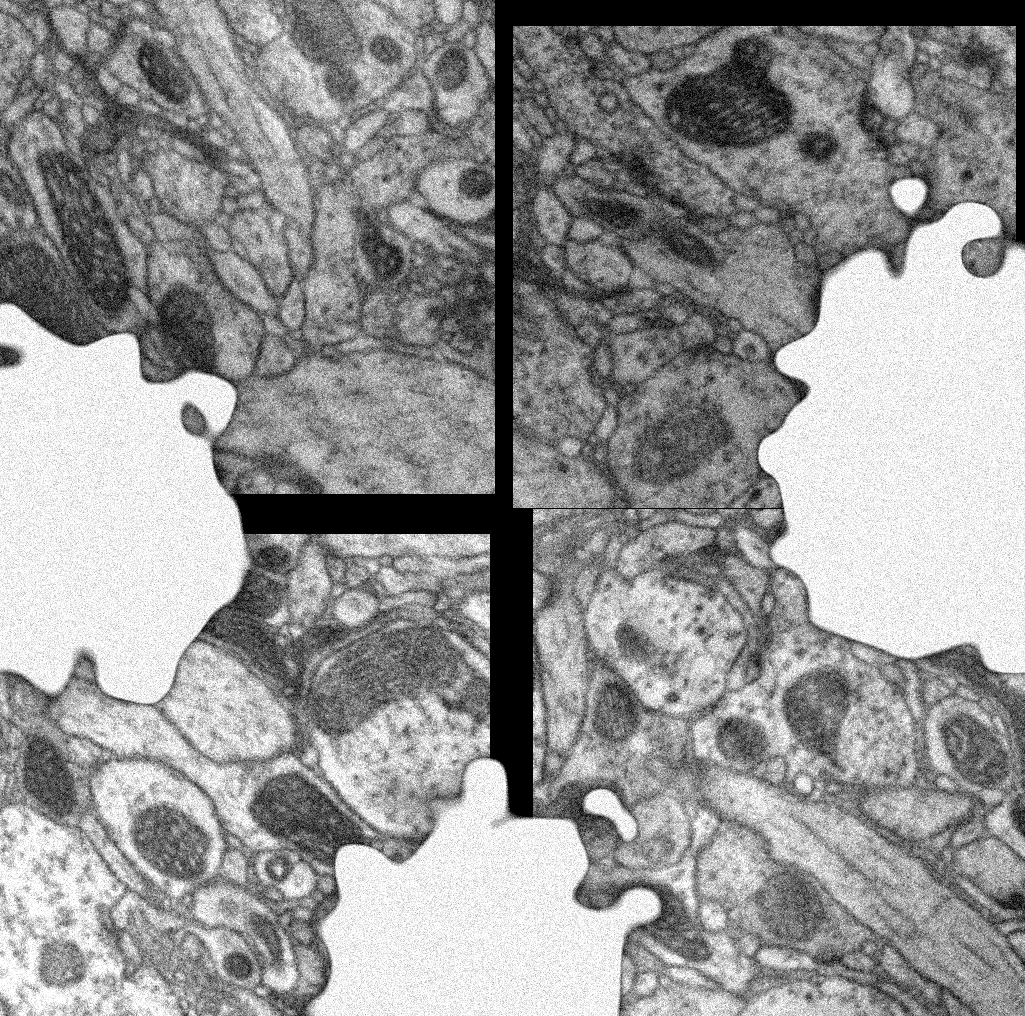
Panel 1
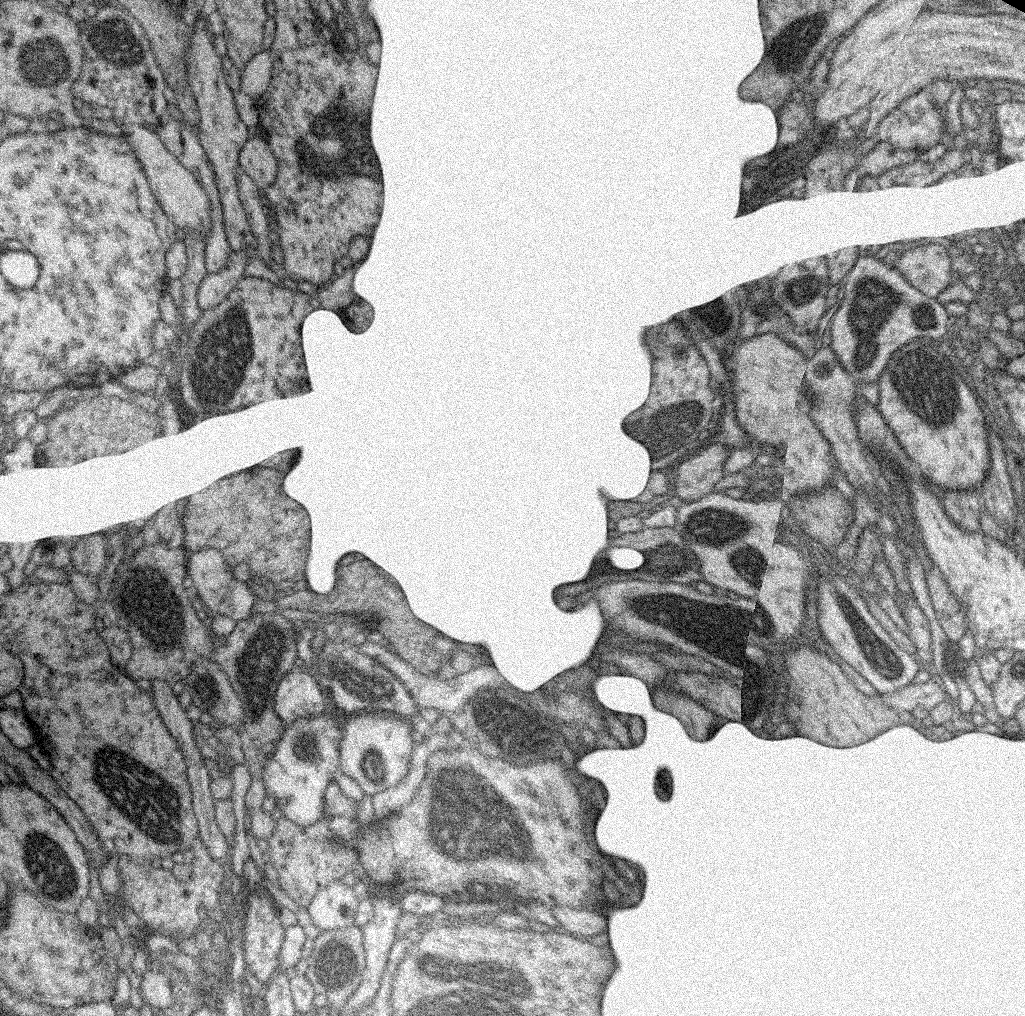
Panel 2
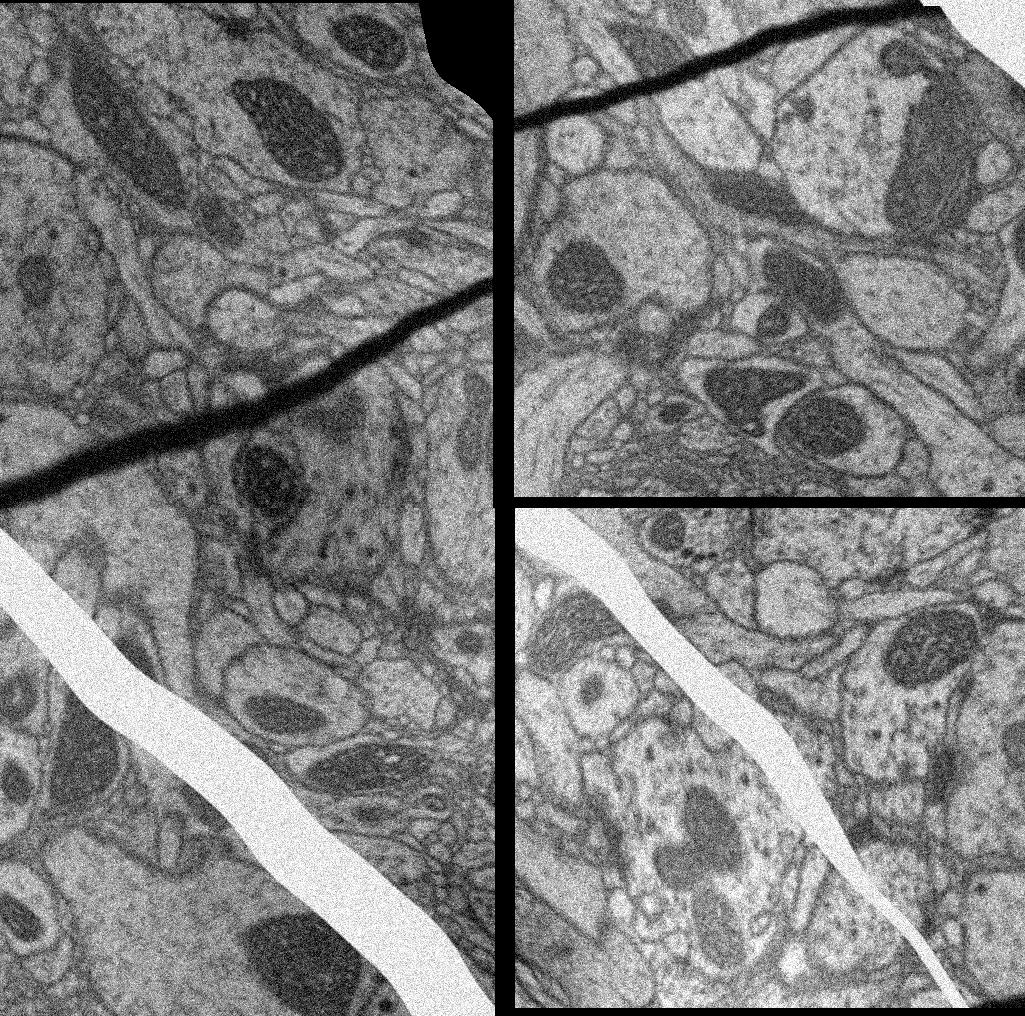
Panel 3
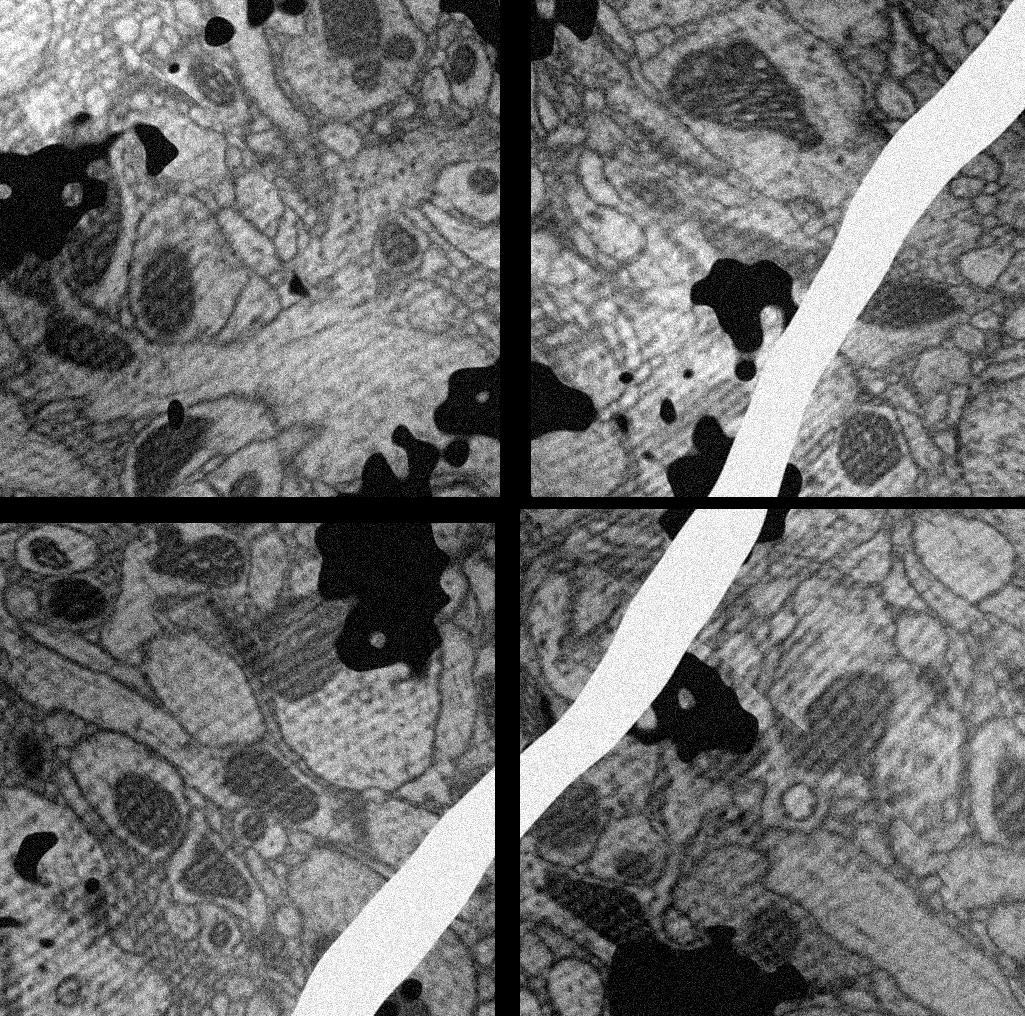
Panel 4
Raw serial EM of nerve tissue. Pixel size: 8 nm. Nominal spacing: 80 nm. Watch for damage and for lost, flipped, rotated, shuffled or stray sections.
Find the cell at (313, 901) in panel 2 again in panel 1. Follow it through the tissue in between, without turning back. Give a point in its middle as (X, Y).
(462, 87)

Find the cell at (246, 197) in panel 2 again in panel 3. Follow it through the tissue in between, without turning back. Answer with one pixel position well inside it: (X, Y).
(824, 700)

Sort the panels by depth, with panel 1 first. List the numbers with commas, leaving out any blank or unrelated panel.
1, 4, 3, 2

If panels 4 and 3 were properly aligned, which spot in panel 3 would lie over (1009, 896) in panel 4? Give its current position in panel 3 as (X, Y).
(540, 737)

